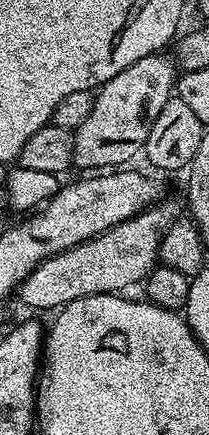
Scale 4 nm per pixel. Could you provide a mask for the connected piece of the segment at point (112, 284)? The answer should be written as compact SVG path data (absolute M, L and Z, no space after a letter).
M162 200L156 206L139 212L99 236L83 244L61 250L45 258L21 281L19 295L25 306L33 310L56 311L68 302L86 298L92 294L115 294L125 292L128 286L144 283L158 265L161 241L171 224L178 221L177 206Z

